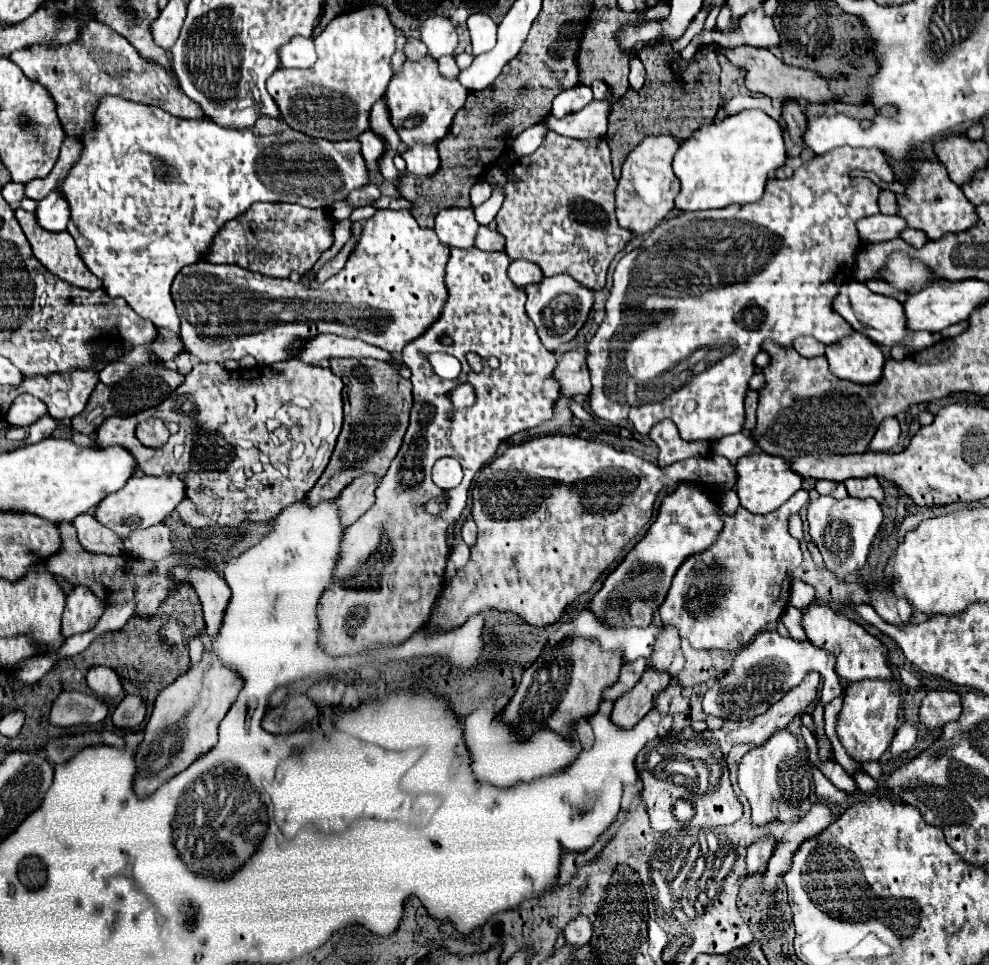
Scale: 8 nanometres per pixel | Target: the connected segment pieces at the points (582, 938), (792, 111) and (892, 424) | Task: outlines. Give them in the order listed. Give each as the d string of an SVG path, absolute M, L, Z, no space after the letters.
M577 916L573 918L567 926L565 926L565 938L567 938L567 944L579 948L583 944L587 944L591 940L591 922L587 916Z
M785 100L783 102L783 118L787 122L789 128L789 136L793 142L799 142L799 136L807 124L805 116L803 116L803 108L799 106L797 100Z
M885 418L881 422L881 426L877 428L877 432L875 432L875 436L869 444L869 450L873 450L873 452L891 452L899 442L899 434L901 434L899 420L897 418Z

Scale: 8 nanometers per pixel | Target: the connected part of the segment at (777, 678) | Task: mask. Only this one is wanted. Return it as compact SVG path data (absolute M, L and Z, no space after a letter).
M759 632L759 636L743 648L731 670L727 670L703 696L703 712L723 720L743 720L767 712L769 704L779 702L787 690L797 686L809 672L819 672L823 676L823 694L821 702L827 706L833 698L841 696L841 684L833 670L833 656L823 648L813 646L811 642L795 640L791 636L781 636L773 632Z

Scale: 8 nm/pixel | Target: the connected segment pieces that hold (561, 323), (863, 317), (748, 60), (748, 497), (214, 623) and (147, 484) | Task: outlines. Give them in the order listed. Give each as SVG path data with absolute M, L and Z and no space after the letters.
M569 274L544 277L539 284L527 285L525 293L527 296L525 304L527 314L534 322L543 346L547 350L551 350L551 352L573 340L573 336L587 322L587 316L589 316L589 312L593 308L593 294L585 286L577 284L573 280L573 276L569 276Z
M849 280L839 288L837 296L831 300L831 308L841 318L845 318L845 322L851 324L853 330L857 330L857 332L869 336L873 342L885 344L889 348L901 344L909 352L919 352L919 350L929 348L931 344L941 340L939 334L931 334L931 332L907 332L901 302L897 302L895 298L889 298L889 296L883 296L883 294L875 294L865 284L857 282L857 280Z
M739 46L739 48L719 48L719 52L723 56L727 56L727 60L733 66L745 70L745 86L751 92L761 92L761 94L765 94L769 98L779 98L779 100L785 100L785 98L803 98L807 102L819 102L819 104L825 104L825 102L829 102L833 98L829 88L827 88L825 78L821 78L817 72L801 70L801 68L793 68L793 66L783 64L767 48Z
M751 452L747 456L741 456L737 460L737 496L741 500L741 506L747 508L753 514L767 514L775 512L781 504L785 504L799 488L801 488L801 476L791 472L787 468L787 462L777 456L769 456L765 452Z
M175 562L169 570L169 578L175 584L191 584L205 608L205 624L207 624L207 634L215 636L219 630L223 612L227 608L229 600L229 586L225 580L209 570L209 568L197 568L189 566L185 562Z
M171 474L171 476L131 476L127 486L123 486L119 492L113 492L103 498L99 508L95 510L95 518L111 528L115 534L125 538L129 532L137 528L149 528L153 524L163 522L177 504L185 498L185 482Z

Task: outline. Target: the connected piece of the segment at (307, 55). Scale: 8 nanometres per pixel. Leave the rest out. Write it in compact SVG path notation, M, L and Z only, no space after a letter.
M295 38L279 50L283 68L311 68L317 62L315 46L311 38Z

